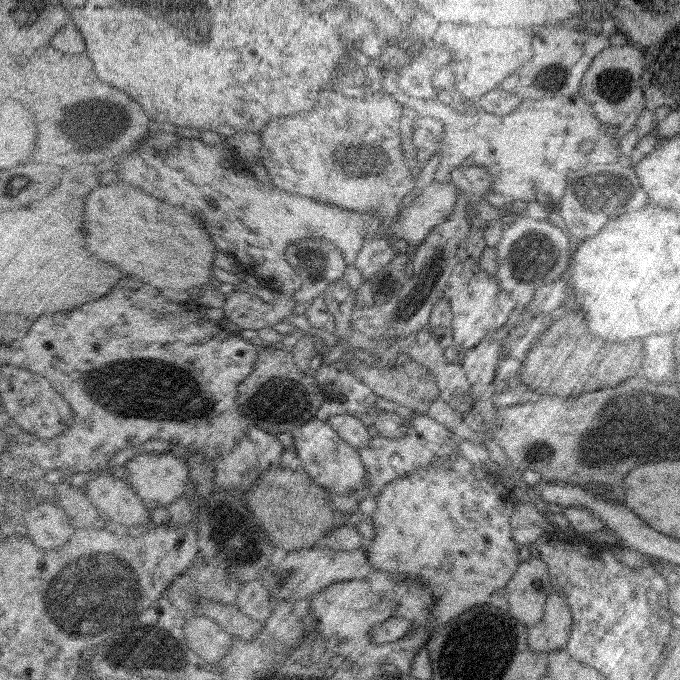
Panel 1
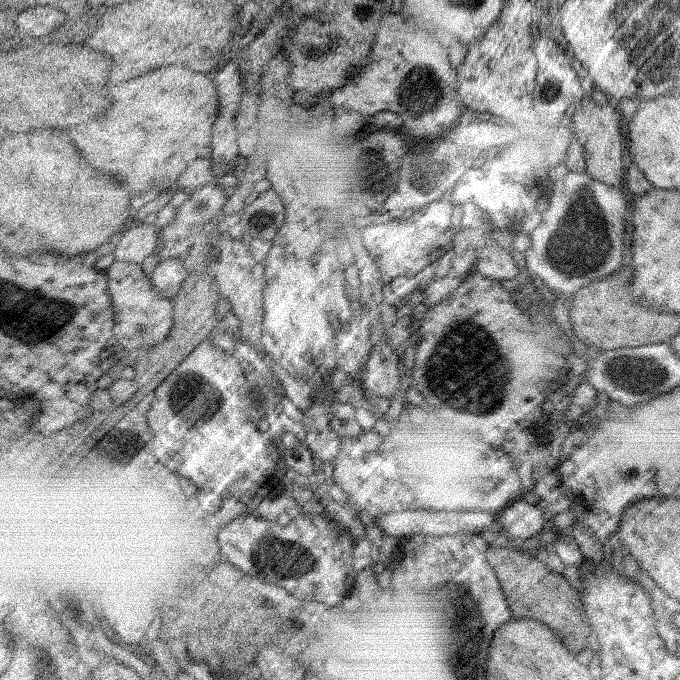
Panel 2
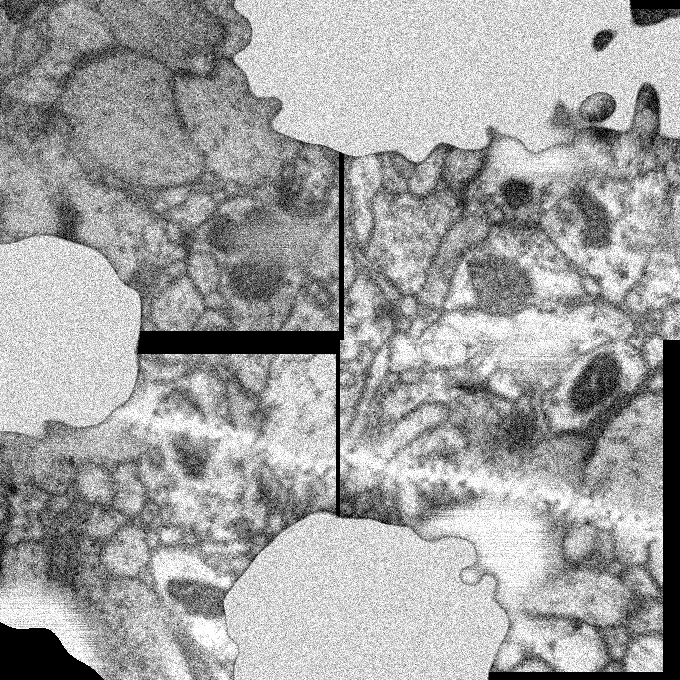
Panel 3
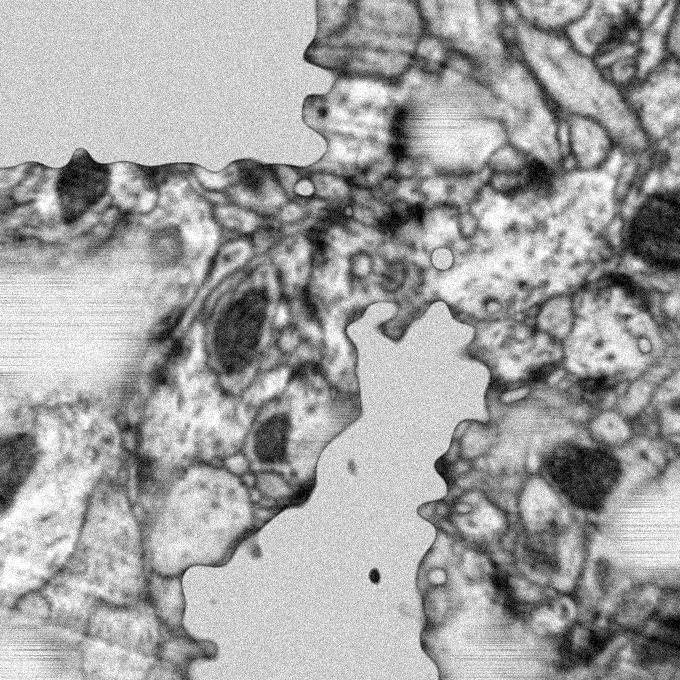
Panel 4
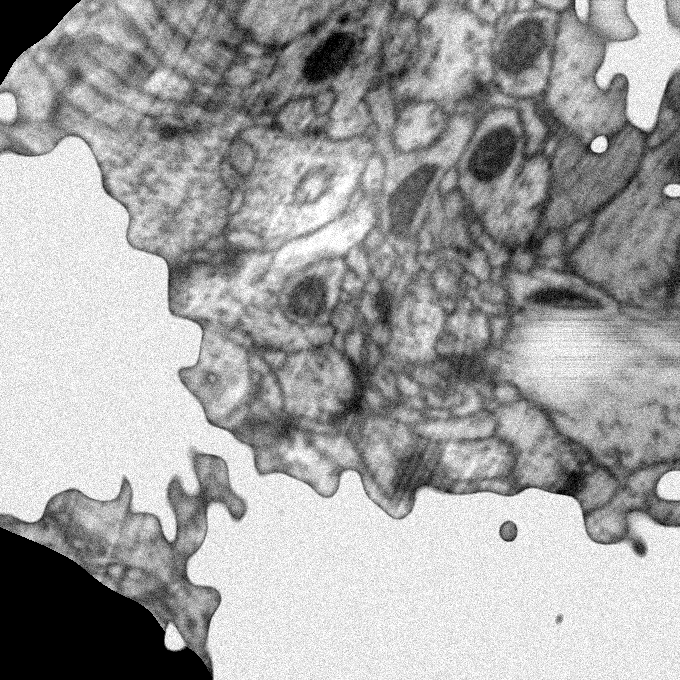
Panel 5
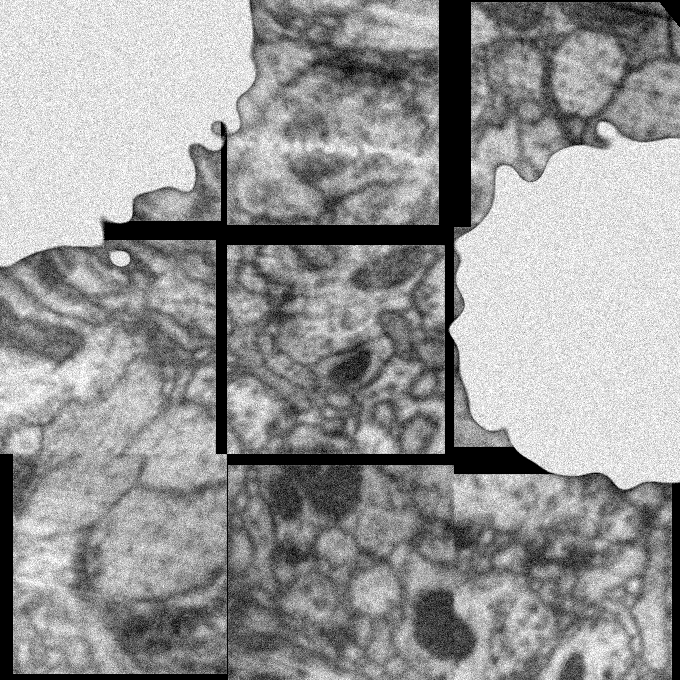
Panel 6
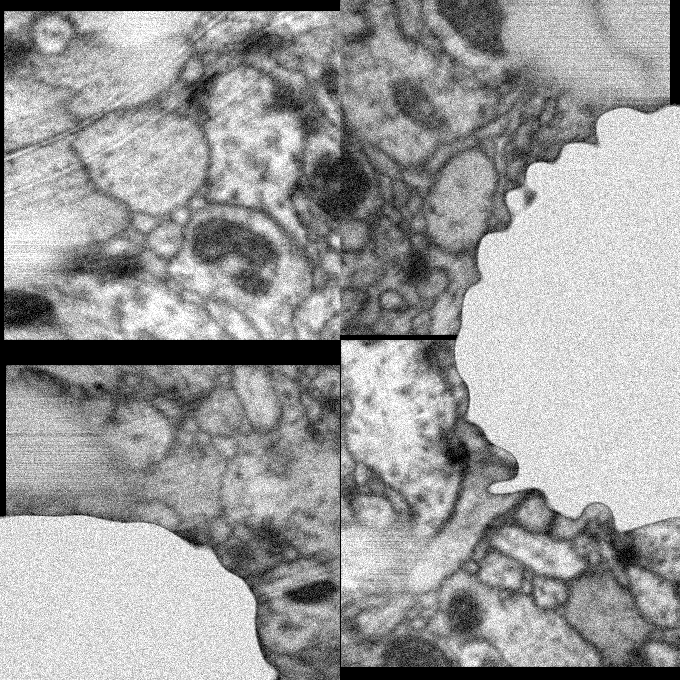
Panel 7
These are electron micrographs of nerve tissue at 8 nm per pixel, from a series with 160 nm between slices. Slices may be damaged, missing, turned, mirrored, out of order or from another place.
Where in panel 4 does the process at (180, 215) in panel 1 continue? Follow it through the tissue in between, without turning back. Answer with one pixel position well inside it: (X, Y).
(207, 508)

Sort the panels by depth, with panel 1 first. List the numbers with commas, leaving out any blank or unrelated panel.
1, 5, 4, 7, 6, 3, 2

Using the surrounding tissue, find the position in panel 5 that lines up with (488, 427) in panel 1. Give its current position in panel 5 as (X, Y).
(558, 302)

